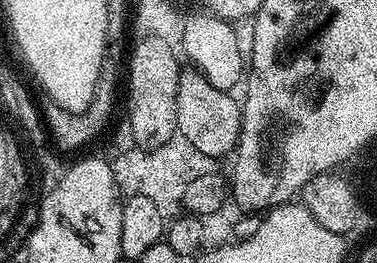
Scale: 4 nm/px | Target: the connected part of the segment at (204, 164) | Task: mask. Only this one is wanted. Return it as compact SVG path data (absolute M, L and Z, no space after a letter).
M174 136L157 148L134 148L120 151L116 156L117 158L113 158L110 164L117 188L122 195L150 198L166 220L180 215L183 194L187 192L188 186L196 179L205 177L213 168L212 157L200 154L191 142L180 136Z

